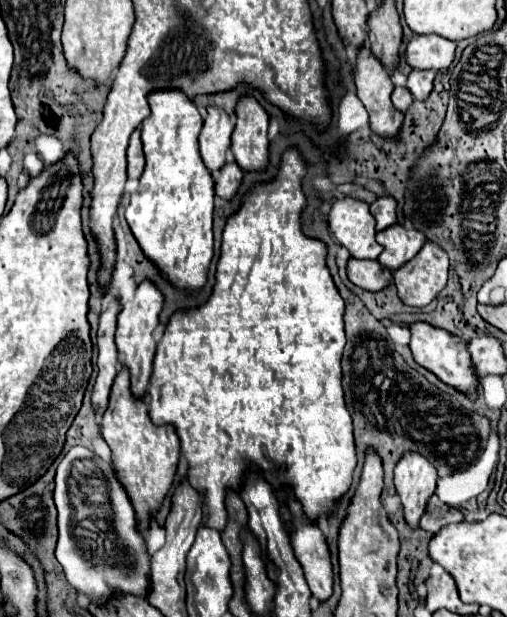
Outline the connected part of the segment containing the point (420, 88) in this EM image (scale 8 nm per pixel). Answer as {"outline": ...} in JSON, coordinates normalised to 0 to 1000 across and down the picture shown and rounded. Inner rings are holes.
{"outline":[[[811,115],[803,128],[803,144],[815,151],[819,160],[834,164],[834,157],[842,157],[842,151],[850,151],[854,144],[858,122],[858,115]]]}

